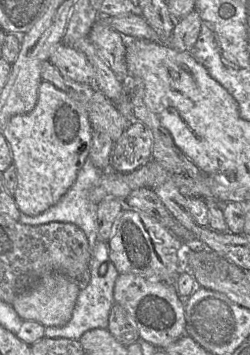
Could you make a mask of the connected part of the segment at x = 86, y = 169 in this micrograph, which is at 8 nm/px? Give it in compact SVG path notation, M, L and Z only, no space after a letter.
M87 158L78 171L74 184L62 198L49 209L36 216L21 212L19 222L25 225L39 226L51 222L71 223L80 228L88 240L90 253L98 240L98 205L89 200L89 192L99 183L103 171L96 168Z

